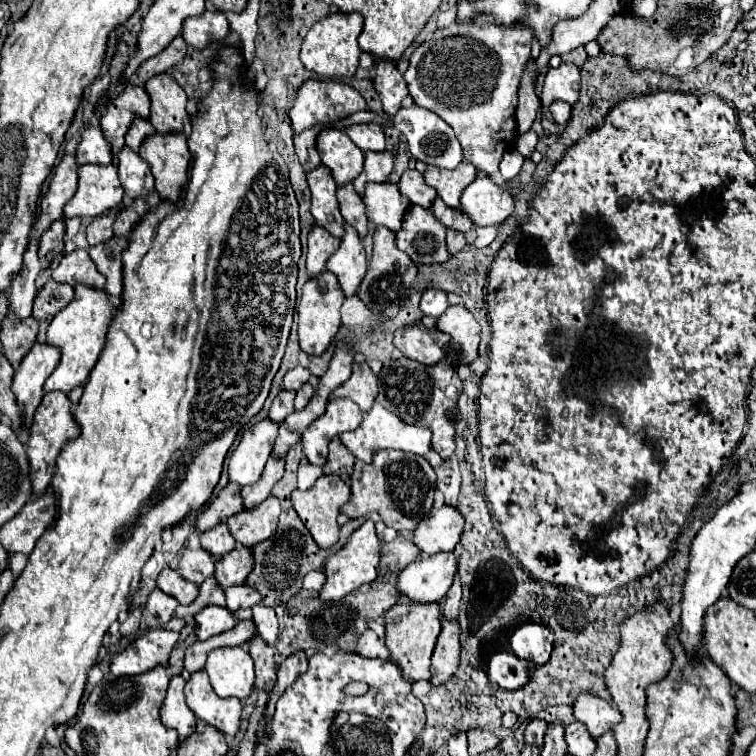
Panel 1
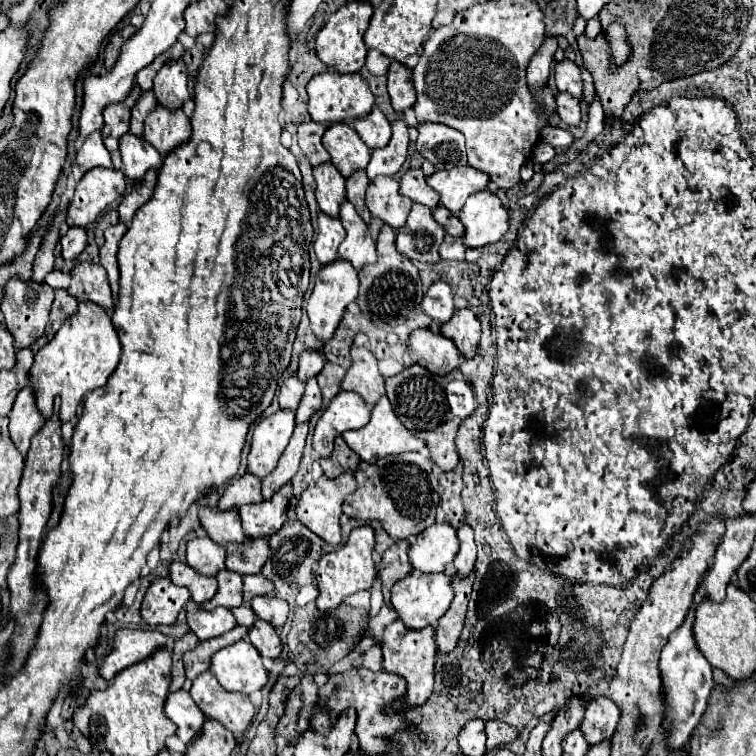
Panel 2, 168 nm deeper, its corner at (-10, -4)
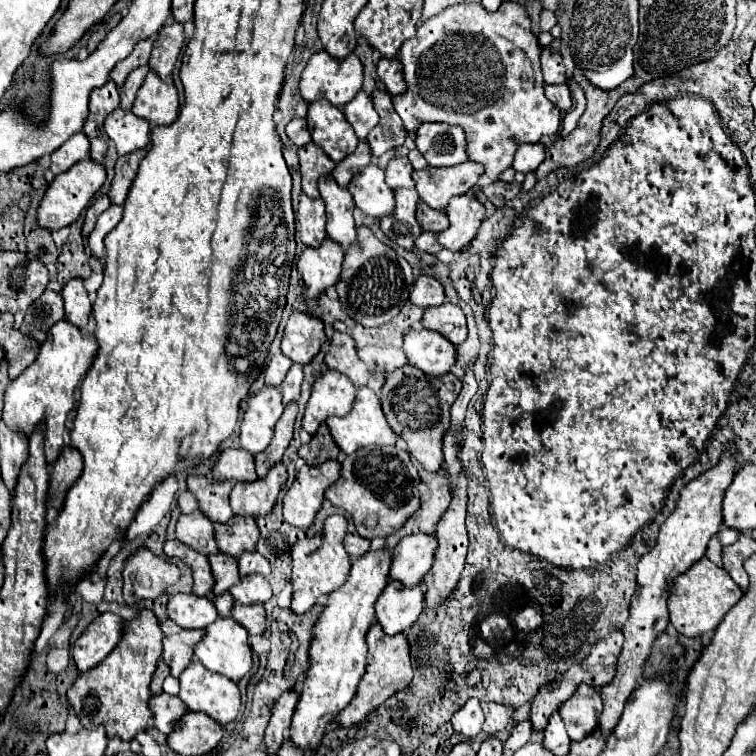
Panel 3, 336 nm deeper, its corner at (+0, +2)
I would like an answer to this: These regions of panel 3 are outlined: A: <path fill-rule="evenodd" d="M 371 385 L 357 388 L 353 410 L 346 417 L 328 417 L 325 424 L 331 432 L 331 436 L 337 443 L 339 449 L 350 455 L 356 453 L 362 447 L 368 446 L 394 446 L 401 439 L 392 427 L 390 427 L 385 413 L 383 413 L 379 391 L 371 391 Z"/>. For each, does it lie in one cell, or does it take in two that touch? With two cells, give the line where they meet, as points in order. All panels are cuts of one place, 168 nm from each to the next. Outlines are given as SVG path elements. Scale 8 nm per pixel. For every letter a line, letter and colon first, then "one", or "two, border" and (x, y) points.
A: one

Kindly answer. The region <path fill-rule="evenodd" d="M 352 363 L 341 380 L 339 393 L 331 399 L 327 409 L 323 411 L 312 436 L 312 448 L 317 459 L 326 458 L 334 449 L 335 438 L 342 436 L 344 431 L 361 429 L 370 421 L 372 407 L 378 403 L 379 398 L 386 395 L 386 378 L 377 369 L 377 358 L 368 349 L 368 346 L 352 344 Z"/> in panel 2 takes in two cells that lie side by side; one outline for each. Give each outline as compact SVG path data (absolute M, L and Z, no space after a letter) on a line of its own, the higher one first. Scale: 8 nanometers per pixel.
M352 344L352 363L341 380L340 390L354 391L372 409L386 395L386 378L377 369L377 358L368 346Z
M339 390L323 411L312 436L317 459L326 458L334 449L335 438L344 431L361 429L370 421L371 408L354 391Z

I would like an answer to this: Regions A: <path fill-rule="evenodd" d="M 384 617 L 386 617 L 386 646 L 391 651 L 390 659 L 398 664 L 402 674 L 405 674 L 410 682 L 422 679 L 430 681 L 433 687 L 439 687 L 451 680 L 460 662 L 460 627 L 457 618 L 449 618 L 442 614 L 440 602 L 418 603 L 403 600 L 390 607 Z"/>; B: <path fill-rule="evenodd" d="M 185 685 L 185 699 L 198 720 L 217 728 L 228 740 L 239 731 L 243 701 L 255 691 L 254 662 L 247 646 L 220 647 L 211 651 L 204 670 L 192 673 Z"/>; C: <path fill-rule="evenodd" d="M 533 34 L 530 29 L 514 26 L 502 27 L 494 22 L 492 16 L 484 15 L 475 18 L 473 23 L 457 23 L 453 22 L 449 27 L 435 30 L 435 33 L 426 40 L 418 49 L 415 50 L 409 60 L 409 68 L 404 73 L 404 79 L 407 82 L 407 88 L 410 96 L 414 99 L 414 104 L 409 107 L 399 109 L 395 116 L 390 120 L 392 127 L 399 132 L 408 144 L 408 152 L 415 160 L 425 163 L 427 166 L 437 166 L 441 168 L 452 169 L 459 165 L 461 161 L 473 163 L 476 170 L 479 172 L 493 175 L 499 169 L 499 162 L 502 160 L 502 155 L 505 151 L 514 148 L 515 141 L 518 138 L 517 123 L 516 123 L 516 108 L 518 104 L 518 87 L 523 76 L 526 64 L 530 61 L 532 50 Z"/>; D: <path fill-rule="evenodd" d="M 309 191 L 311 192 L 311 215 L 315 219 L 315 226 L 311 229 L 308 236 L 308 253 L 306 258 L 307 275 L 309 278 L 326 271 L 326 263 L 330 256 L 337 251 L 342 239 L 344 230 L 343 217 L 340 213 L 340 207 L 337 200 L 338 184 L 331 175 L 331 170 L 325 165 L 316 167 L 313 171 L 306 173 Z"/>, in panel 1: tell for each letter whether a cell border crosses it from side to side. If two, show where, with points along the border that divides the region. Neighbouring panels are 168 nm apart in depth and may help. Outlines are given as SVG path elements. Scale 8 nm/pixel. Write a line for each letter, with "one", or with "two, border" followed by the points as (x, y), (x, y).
A: two, border (443, 615), (440, 618), (440, 632), (429, 661), (430, 680)
B: two, border (205, 670), (212, 689), (218, 696), (233, 696), (242, 702)
C: two, border (413, 104), (432, 110), (452, 129), (460, 143), (464, 159)
D: two, border (315, 224), (322, 226), (339, 240)

